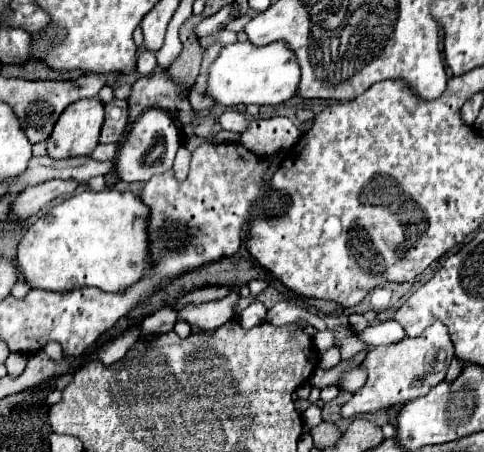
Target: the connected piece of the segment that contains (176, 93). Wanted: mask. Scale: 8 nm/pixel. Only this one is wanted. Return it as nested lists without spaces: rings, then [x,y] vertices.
[[[156,71],[152,75],[140,77],[132,85],[132,95],[128,97],[130,103],[130,121],[138,119],[148,107],[160,107],[166,111],[176,111],[182,123],[192,123],[194,111],[186,97],[182,97],[180,85],[170,81],[164,71]]]

